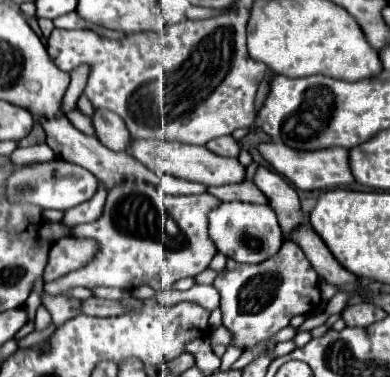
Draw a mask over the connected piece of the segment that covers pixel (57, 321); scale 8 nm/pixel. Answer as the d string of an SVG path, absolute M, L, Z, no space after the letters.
M46 292L43 294L43 300L55 326L62 326L64 320L80 314L80 300L68 300L61 295L51 296Z

